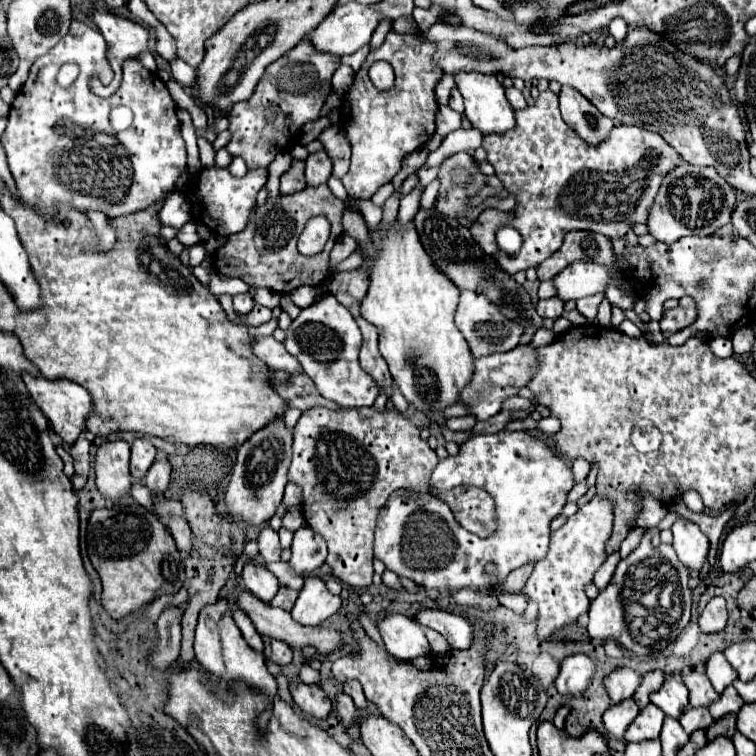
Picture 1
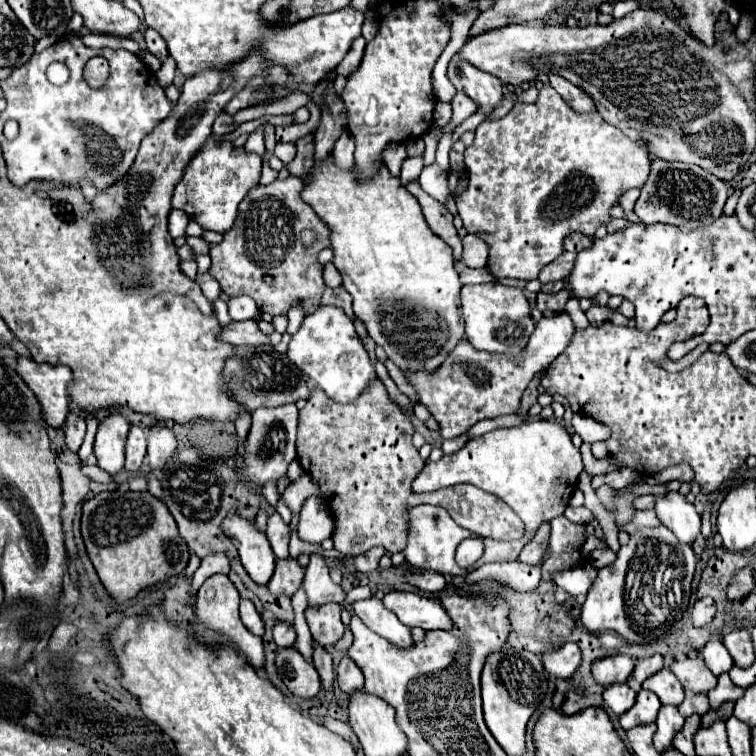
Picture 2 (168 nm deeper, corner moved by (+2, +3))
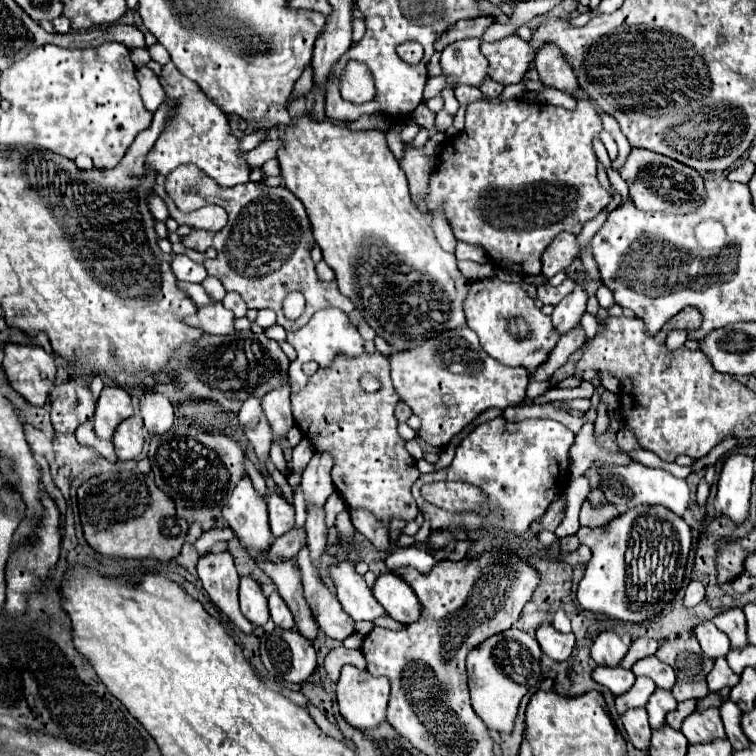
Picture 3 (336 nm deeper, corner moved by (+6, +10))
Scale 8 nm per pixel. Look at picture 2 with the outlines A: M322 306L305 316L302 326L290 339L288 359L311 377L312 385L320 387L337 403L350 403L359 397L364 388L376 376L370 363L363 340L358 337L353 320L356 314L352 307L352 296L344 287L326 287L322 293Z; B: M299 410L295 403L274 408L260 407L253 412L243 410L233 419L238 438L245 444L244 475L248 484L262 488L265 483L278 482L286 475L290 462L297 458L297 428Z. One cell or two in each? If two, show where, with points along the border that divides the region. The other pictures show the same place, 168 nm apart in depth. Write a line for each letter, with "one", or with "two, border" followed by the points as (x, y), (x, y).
A: two, border (322, 306), (337, 306), (349, 318), (353, 319)
B: two, border (251, 412), (251, 425), (244, 443)

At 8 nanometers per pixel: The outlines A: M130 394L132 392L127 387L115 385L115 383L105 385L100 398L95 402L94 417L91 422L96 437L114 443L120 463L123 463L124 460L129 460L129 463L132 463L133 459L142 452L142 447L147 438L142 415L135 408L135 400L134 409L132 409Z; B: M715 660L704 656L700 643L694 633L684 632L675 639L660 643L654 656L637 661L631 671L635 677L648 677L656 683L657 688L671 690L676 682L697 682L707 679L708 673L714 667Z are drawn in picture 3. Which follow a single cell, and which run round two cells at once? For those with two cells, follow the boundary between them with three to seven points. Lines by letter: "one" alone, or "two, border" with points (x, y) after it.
A: two, border (136, 412), (124, 419), (115, 428), (111, 441)
B: two, border (654, 655), (673, 669), (677, 680)

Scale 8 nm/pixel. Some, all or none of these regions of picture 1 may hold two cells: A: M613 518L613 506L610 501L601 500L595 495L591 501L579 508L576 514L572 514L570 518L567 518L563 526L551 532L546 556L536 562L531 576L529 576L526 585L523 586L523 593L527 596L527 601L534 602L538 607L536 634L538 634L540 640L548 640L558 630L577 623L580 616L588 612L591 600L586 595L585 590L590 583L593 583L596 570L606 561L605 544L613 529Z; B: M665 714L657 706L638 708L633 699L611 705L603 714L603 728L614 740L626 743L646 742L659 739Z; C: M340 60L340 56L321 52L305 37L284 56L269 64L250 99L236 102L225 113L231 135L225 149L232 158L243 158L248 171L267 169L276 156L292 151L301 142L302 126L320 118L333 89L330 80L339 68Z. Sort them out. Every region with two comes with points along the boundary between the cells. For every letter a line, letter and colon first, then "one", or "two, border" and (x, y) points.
A: one
B: two, border (640, 709), (625, 731), (625, 740)
C: one

